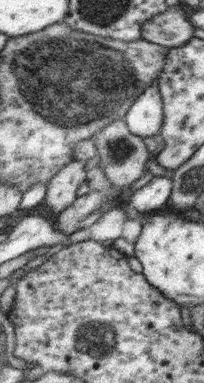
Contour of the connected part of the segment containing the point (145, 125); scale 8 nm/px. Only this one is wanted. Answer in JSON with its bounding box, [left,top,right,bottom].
[125,79,165,138]

